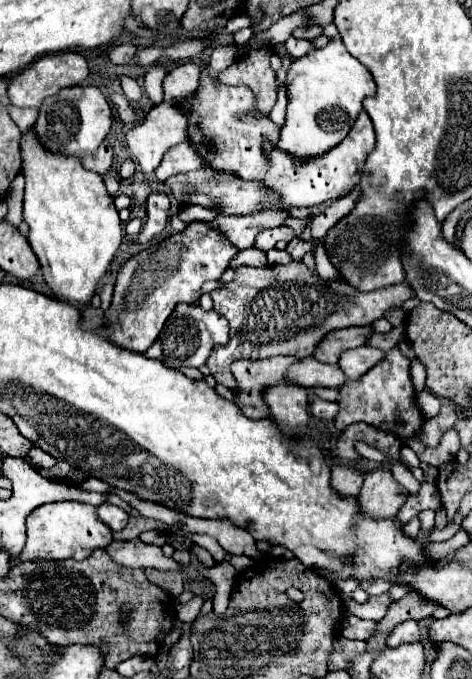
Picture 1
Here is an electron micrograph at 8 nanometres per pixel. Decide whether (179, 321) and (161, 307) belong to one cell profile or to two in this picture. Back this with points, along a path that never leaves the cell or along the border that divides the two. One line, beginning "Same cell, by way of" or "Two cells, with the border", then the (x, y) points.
Two cells, with the border (145, 354), (145, 351), (157, 340), (167, 319), (179, 303), (198, 304)

